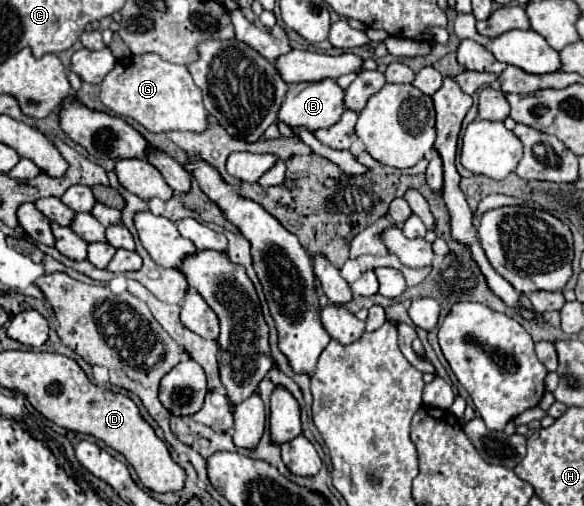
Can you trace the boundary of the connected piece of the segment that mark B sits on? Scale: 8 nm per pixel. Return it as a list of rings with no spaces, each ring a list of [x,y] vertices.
[[[325,79],[325,81],[317,81],[317,83],[293,83],[285,95],[285,101],[279,109],[279,121],[287,123],[289,127],[305,127],[309,131],[317,131],[323,127],[331,127],[335,125],[343,111],[343,89],[333,81],[333,79]]]

